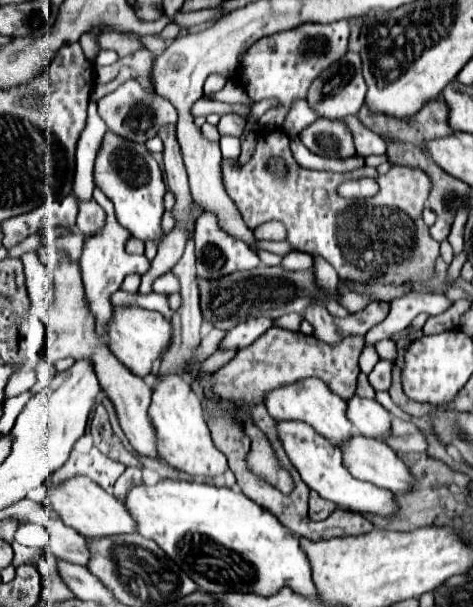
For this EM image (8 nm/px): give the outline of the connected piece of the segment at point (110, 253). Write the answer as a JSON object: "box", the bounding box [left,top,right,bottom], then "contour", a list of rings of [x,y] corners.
{"box":[79,189,151,339],"contour":[[[95,189],[93,199],[103,207],[107,219],[105,219],[105,227],[103,227],[101,232],[86,239],[79,265],[81,265],[83,285],[85,285],[85,293],[87,293],[87,303],[91,305],[95,317],[97,317],[99,335],[105,339],[107,321],[111,319],[111,309],[113,309],[113,307],[111,307],[111,301],[109,301],[109,295],[119,289],[119,285],[123,283],[125,275],[129,275],[129,273],[143,275],[143,273],[149,271],[149,265],[151,265],[151,263],[149,263],[149,259],[143,257],[143,255],[129,255],[129,253],[125,251],[126,241],[132,236],[117,223],[114,206],[111,205],[111,201],[107,201],[107,197],[105,197],[99,189]]]}

